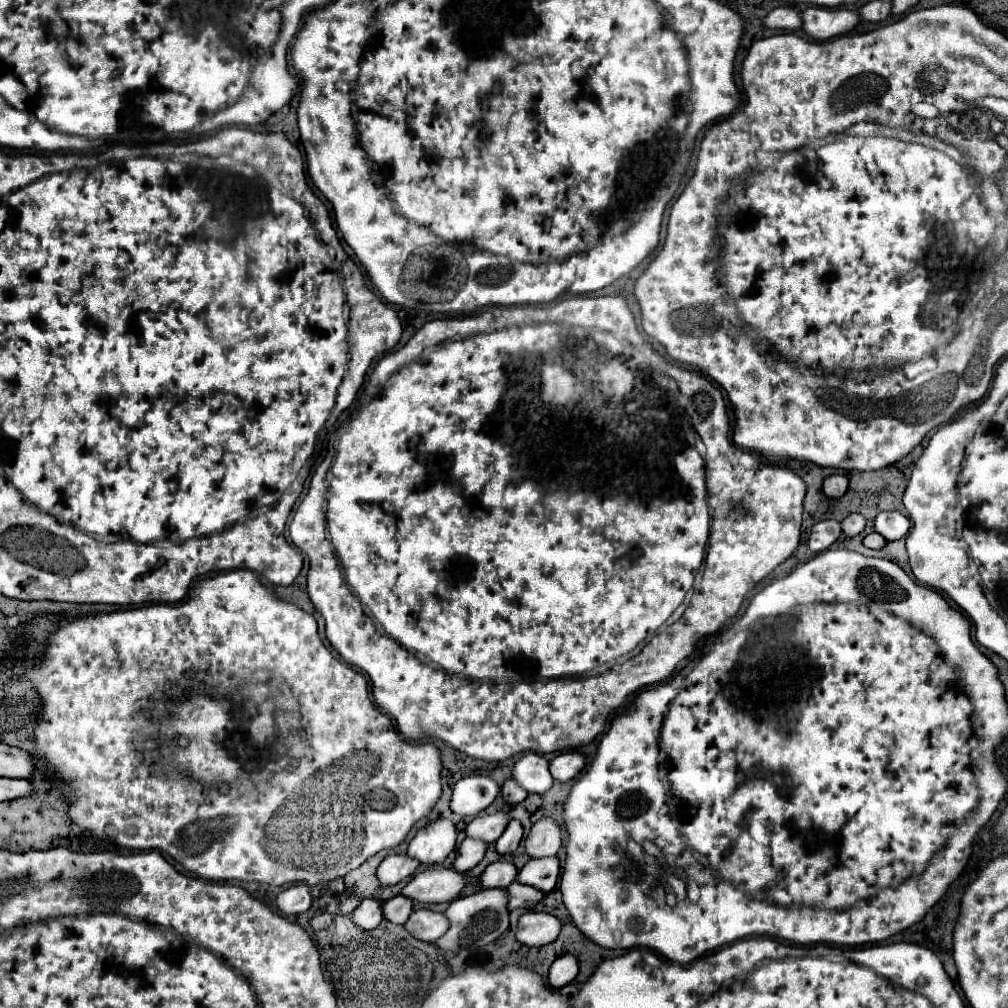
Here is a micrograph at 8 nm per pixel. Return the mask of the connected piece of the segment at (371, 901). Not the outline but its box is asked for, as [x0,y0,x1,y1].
[352,898,382,930]

